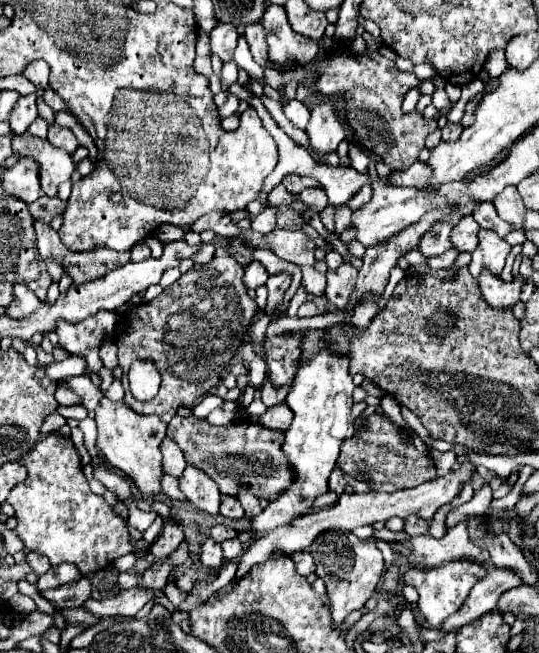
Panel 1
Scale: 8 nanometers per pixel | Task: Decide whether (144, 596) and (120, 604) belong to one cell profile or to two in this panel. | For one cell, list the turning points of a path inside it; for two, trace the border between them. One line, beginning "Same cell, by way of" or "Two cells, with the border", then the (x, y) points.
Same cell, by way of (132, 601)

